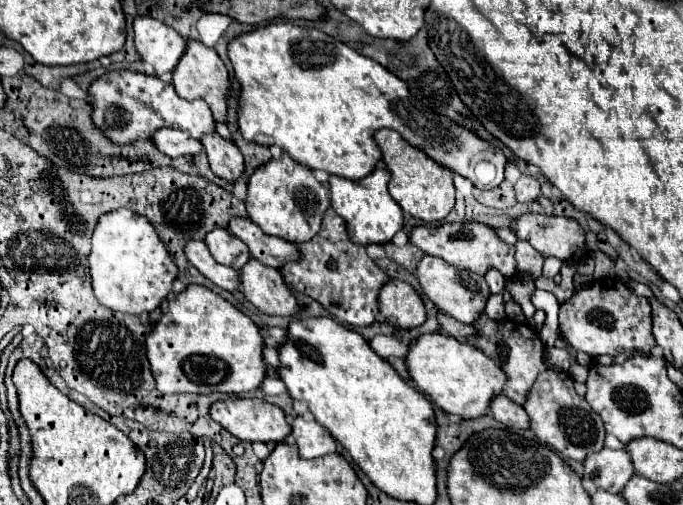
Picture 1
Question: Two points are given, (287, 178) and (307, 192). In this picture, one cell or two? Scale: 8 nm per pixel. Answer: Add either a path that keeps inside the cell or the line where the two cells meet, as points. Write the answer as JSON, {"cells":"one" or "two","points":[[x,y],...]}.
{"cells":"one","points":[[297,186]]}

